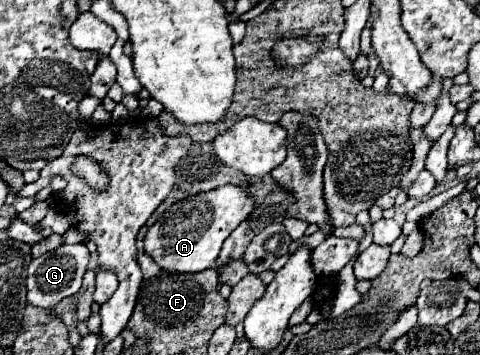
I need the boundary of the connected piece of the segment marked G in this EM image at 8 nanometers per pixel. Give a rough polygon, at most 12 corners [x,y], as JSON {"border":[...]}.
{"border":[[62,244],[34,258],[28,302],[50,308],[82,286],[90,254]]}

